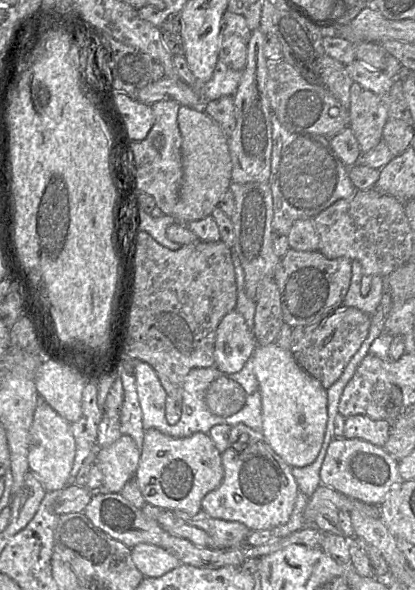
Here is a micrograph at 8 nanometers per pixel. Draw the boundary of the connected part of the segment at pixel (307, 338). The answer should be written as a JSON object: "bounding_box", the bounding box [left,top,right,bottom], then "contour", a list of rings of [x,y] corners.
{"bounding_box":[290,305,371,389],"contour":[[[340,305],[319,322],[292,328],[290,352],[297,363],[327,389],[339,379],[346,365],[366,339],[371,317],[355,307]]]}

